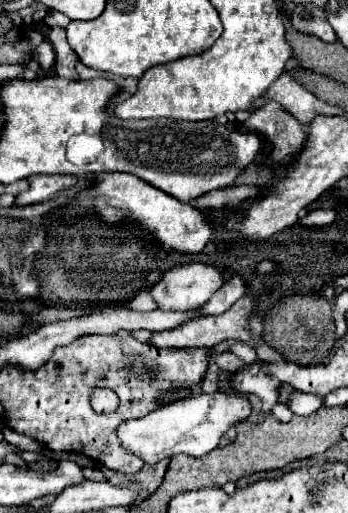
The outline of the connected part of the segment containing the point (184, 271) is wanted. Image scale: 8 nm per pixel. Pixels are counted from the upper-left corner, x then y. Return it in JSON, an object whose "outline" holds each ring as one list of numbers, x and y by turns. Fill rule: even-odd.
{"outline":[[206,264,174,266,148,292,160,310,194,310,224,284,222,274]]}

